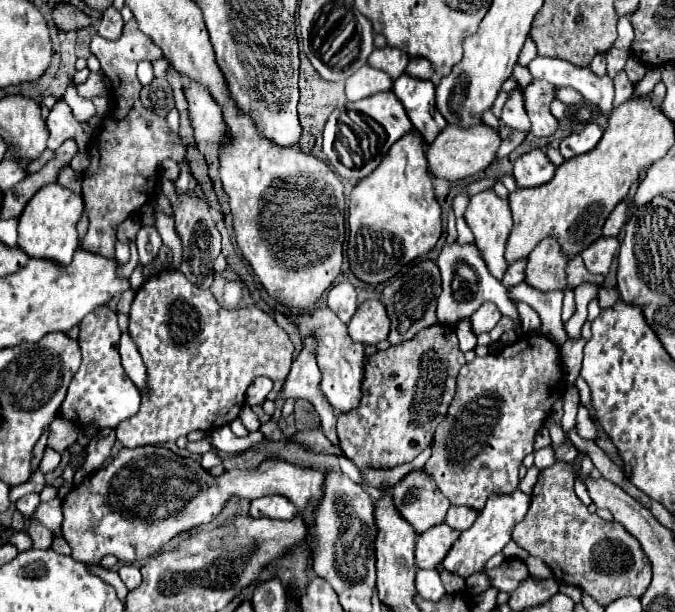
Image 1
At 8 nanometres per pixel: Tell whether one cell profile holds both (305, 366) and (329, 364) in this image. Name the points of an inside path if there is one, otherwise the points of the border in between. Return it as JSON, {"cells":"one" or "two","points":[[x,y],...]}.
{"cells":"two","points":[[303,342],[306,341],[306,338],[313,338],[317,342],[314,354],[322,375],[320,382],[321,391],[331,404]]}

